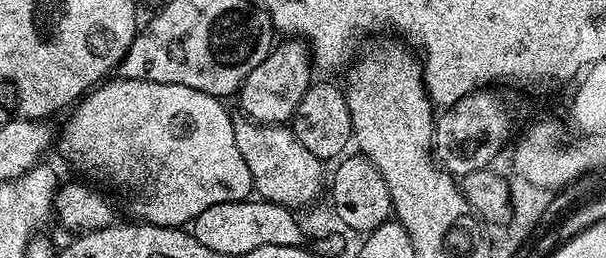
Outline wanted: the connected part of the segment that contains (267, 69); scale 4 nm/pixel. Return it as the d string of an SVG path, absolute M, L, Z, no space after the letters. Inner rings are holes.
M287 37L284 43L276 46L249 77L239 87L237 100L239 107L246 118L254 123L266 123L268 125L287 125L294 120L295 110L305 97L313 82L313 60L308 44L298 37Z

